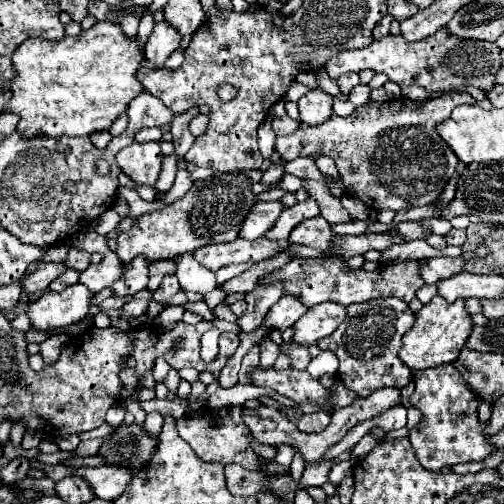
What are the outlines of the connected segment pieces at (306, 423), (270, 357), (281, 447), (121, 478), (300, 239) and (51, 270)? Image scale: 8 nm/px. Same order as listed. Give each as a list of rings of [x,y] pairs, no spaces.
[[[315,412],[315,414],[305,414],[299,420],[299,428],[307,428],[309,432],[321,432],[329,424],[329,414],[327,412]]]
[[[265,336],[263,342],[259,344],[259,348],[261,348],[261,362],[259,362],[259,368],[261,368],[261,370],[267,370],[267,368],[271,368],[273,362],[277,360],[277,356],[279,356],[279,346],[277,346],[275,342],[271,342],[269,336]]]
[[[279,444],[274,446],[277,448],[275,461],[283,468],[289,467],[293,460],[293,456],[295,456],[293,446],[289,446],[287,444]]]
[[[105,464],[99,468],[77,468],[75,474],[85,478],[91,484],[95,496],[103,500],[119,498],[125,492],[125,486],[133,480],[133,472],[129,468],[113,464]]]
[[[309,218],[301,222],[297,228],[293,228],[289,236],[291,244],[307,244],[311,248],[329,250],[333,246],[333,226],[325,222],[325,218]]]
[[[65,262],[43,264],[33,274],[29,274],[29,276],[23,278],[23,290],[27,290],[31,296],[43,294],[49,288],[49,284],[63,274],[63,270],[67,270]]]

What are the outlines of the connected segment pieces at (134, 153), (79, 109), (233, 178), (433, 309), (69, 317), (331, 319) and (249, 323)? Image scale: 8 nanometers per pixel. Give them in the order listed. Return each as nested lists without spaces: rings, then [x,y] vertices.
[[[133,142],[117,154],[117,164],[137,186],[155,186],[161,162],[163,154],[159,142]]]
[[[97,22],[89,30],[83,30],[77,38],[65,36],[59,42],[49,42],[43,38],[25,40],[13,54],[13,66],[17,78],[11,84],[13,98],[5,112],[15,112],[21,120],[17,130],[23,136],[47,134],[47,136],[89,136],[93,132],[111,130],[113,122],[127,110],[129,102],[143,92],[137,80],[137,70],[145,62],[143,44],[139,36],[127,36],[117,22]]]
[[[223,172],[205,180],[195,180],[191,190],[181,200],[163,210],[143,214],[131,230],[119,234],[117,256],[125,264],[139,254],[153,262],[175,258],[209,244],[235,242],[241,232],[241,222],[245,222],[245,214],[249,214],[253,204],[257,204],[257,194],[253,194],[251,188],[253,182],[243,172]]]
[[[433,296],[431,302],[419,310],[413,328],[409,332],[405,332],[403,348],[399,350],[399,358],[413,370],[451,364],[457,360],[461,348],[465,346],[465,342],[471,334],[471,330],[473,330],[471,316],[465,310],[463,298],[457,298],[453,304],[449,304],[441,296]]]
[[[81,282],[65,288],[63,292],[45,292],[27,310],[31,326],[49,330],[75,324],[87,316],[93,298],[93,292]]]
[[[325,302],[309,308],[297,322],[295,322],[295,334],[293,340],[311,346],[317,340],[333,334],[337,326],[345,320],[345,306],[339,302]]]
[[[265,282],[245,296],[247,310],[237,318],[237,324],[243,332],[253,332],[263,322],[267,310],[285,294],[283,282]]]

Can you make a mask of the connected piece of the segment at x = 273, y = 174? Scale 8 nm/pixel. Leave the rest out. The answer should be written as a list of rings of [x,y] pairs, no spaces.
[[[280,159],[276,164],[272,164],[264,173],[261,182],[265,185],[278,182],[284,175],[284,164],[285,160]]]

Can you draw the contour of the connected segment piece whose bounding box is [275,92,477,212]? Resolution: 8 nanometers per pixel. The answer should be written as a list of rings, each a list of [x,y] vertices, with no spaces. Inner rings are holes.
[[[449,92],[425,102],[415,102],[409,98],[397,98],[397,100],[385,100],[385,102],[369,102],[365,106],[359,106],[351,116],[337,116],[333,114],[327,122],[321,126],[305,126],[303,122],[299,128],[289,136],[279,136],[275,142],[275,150],[285,160],[295,160],[309,154],[325,154],[331,156],[339,168],[339,176],[345,184],[345,190],[349,196],[359,198],[365,202],[367,208],[373,210],[401,210],[401,208],[413,208],[413,206],[427,206],[431,204],[445,188],[449,178],[455,174],[457,156],[453,150],[441,140],[437,134],[437,124],[449,118],[455,106],[459,104],[477,104],[477,100],[467,92]]]

